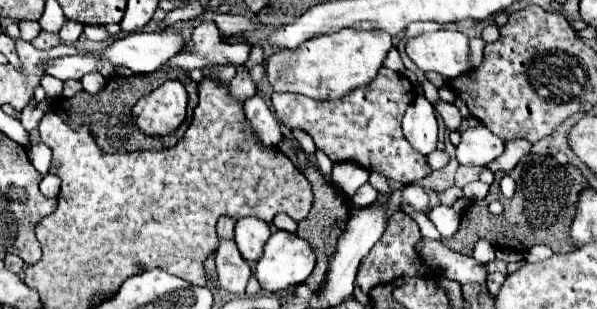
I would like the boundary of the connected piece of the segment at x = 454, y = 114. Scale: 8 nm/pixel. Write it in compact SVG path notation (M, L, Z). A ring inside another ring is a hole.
M439 100L439 102L435 104L435 110L441 114L445 126L447 126L451 132L455 132L455 130L461 126L461 114L459 114L459 110L455 108L455 104L447 104L447 102L441 102L441 100Z

